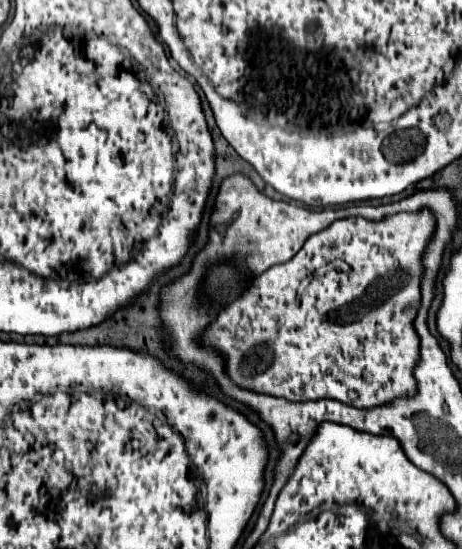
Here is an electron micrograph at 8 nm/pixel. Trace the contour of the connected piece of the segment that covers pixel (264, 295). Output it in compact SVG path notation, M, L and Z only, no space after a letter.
M420 209L416 213L396 213L392 217L384 217L380 221L368 221L364 217L348 217L348 219L338 219L330 227L310 235L302 249L282 265L274 265L262 275L256 277L254 285L234 303L230 303L224 311L218 313L214 321L202 329L198 343L212 347L222 359L224 359L224 369L228 377L242 389L262 393L262 395L272 395L272 397L284 397L288 401L318 401L318 399L336 399L340 403L346 403L350 407L358 409L372 409L380 407L386 403L392 403L398 397L414 397L416 393L416 379L414 379L414 369L420 359L420 337L414 329L414 319L420 309L420 281L424 275L422 267L422 253L434 239L434 229L436 229L436 219L434 219L432 209Z

